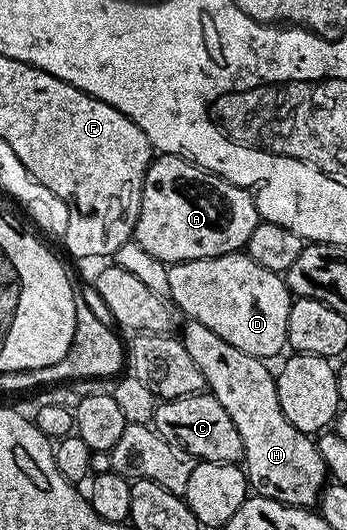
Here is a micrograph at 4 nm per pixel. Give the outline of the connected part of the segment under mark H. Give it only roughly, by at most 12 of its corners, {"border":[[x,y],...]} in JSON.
{"border":[[193,321],[180,332],[238,430],[249,486],[313,508],[328,472],[275,372]]}

